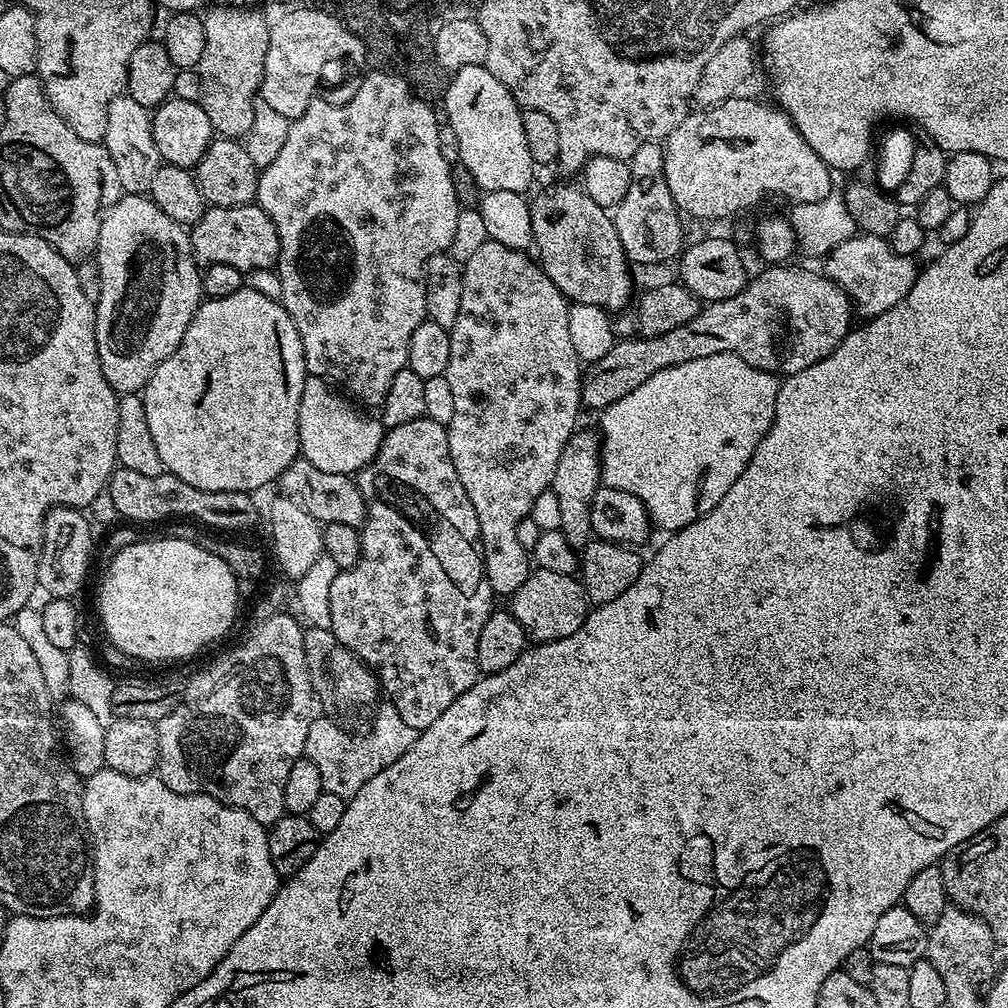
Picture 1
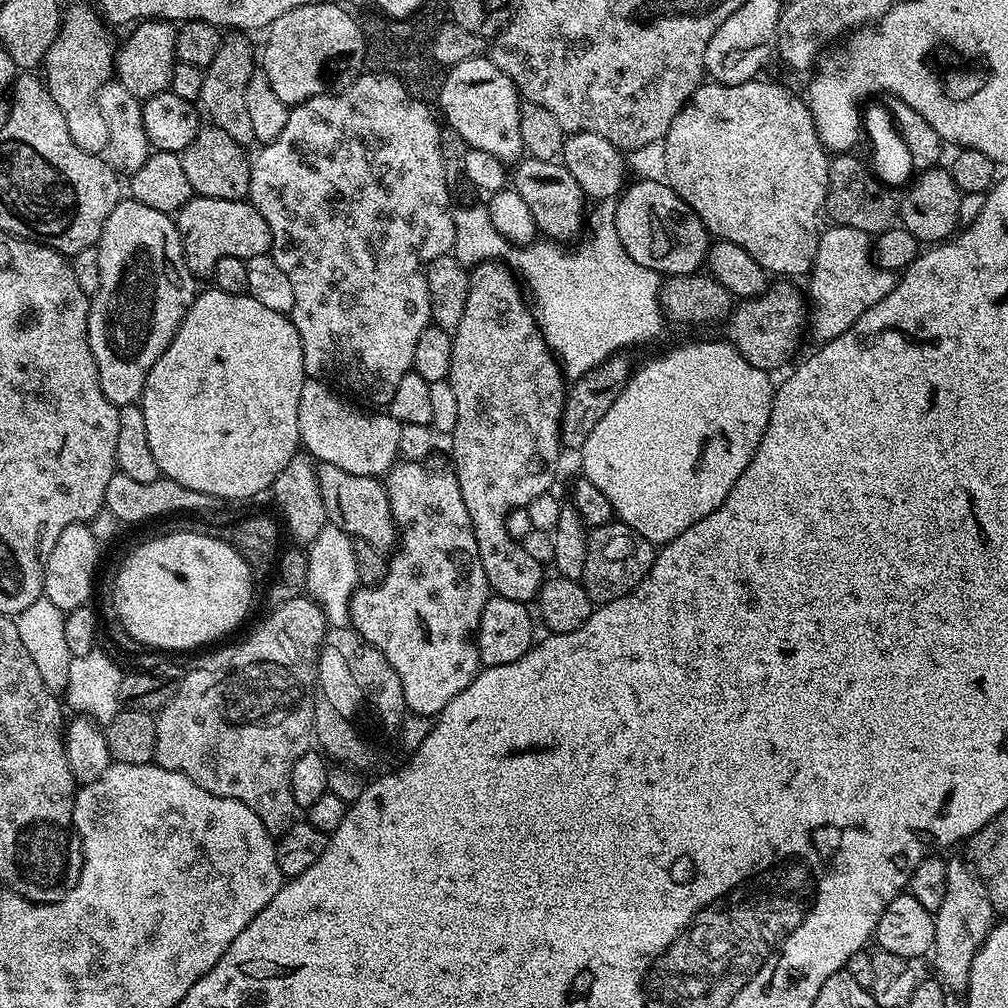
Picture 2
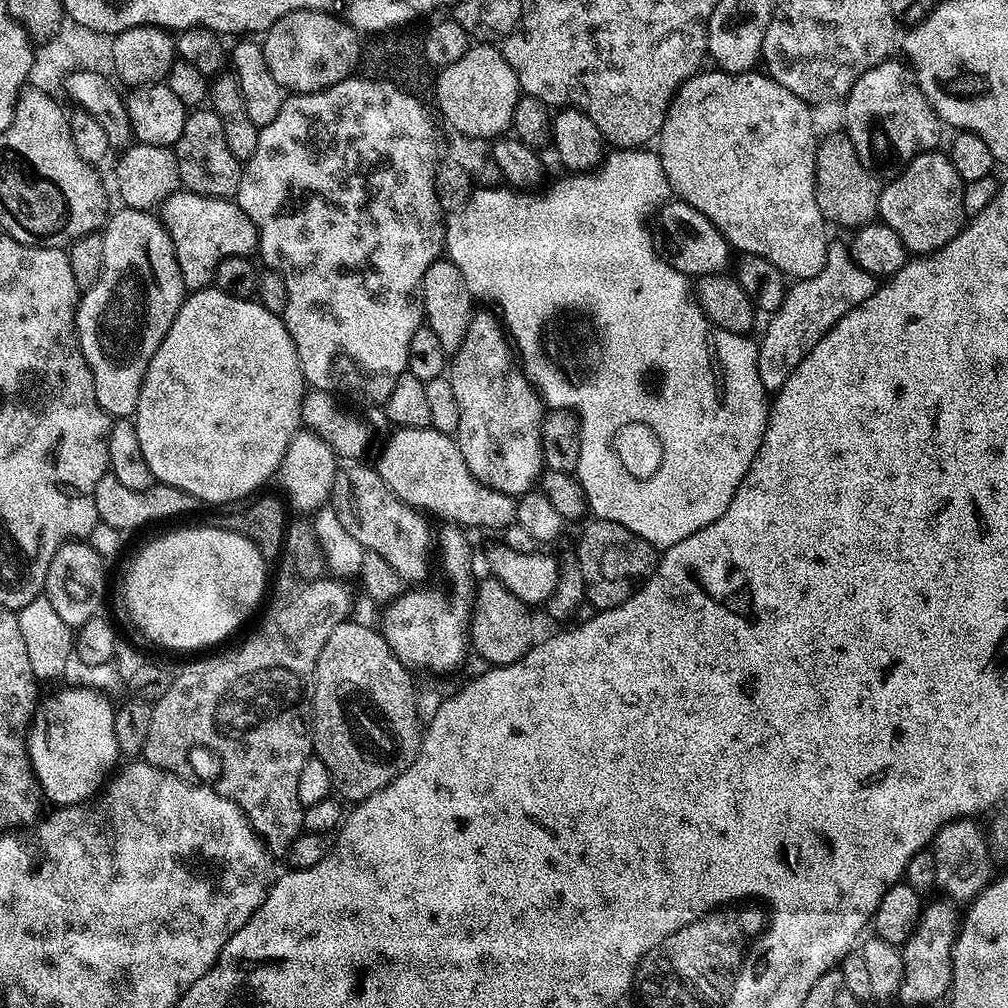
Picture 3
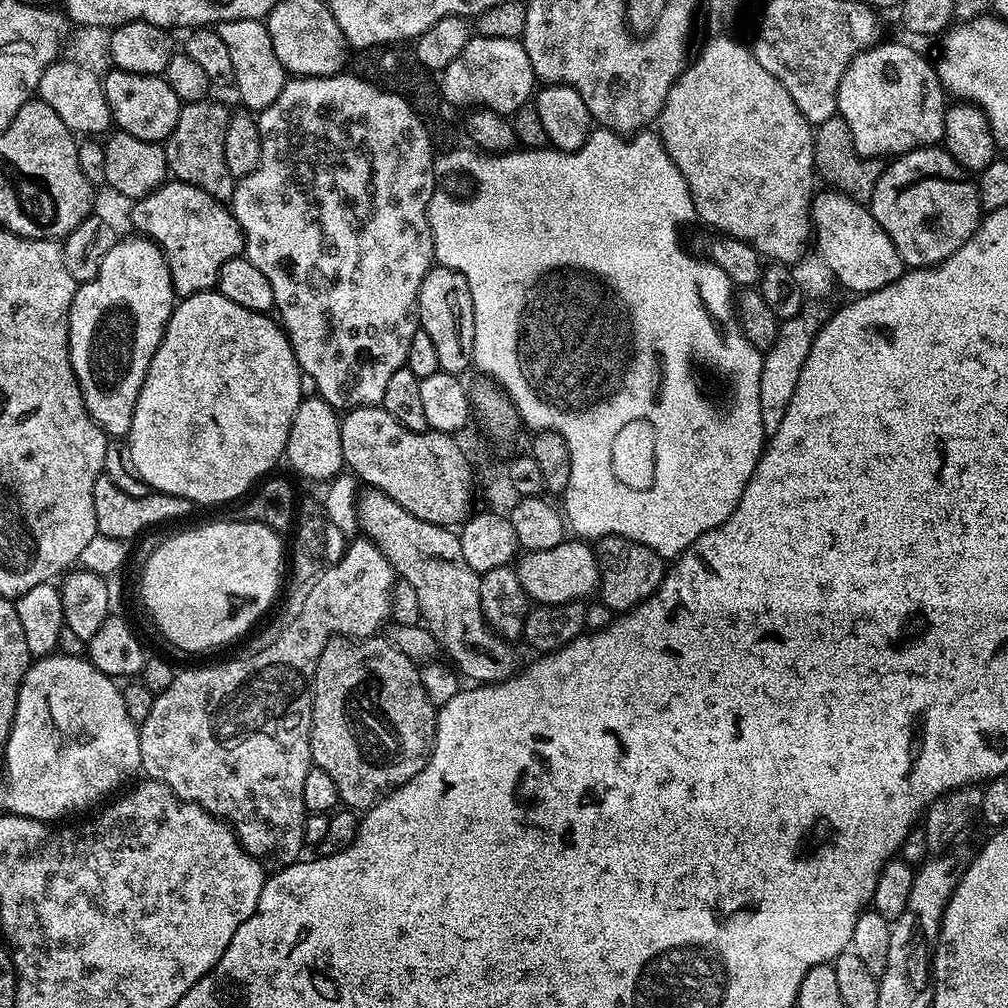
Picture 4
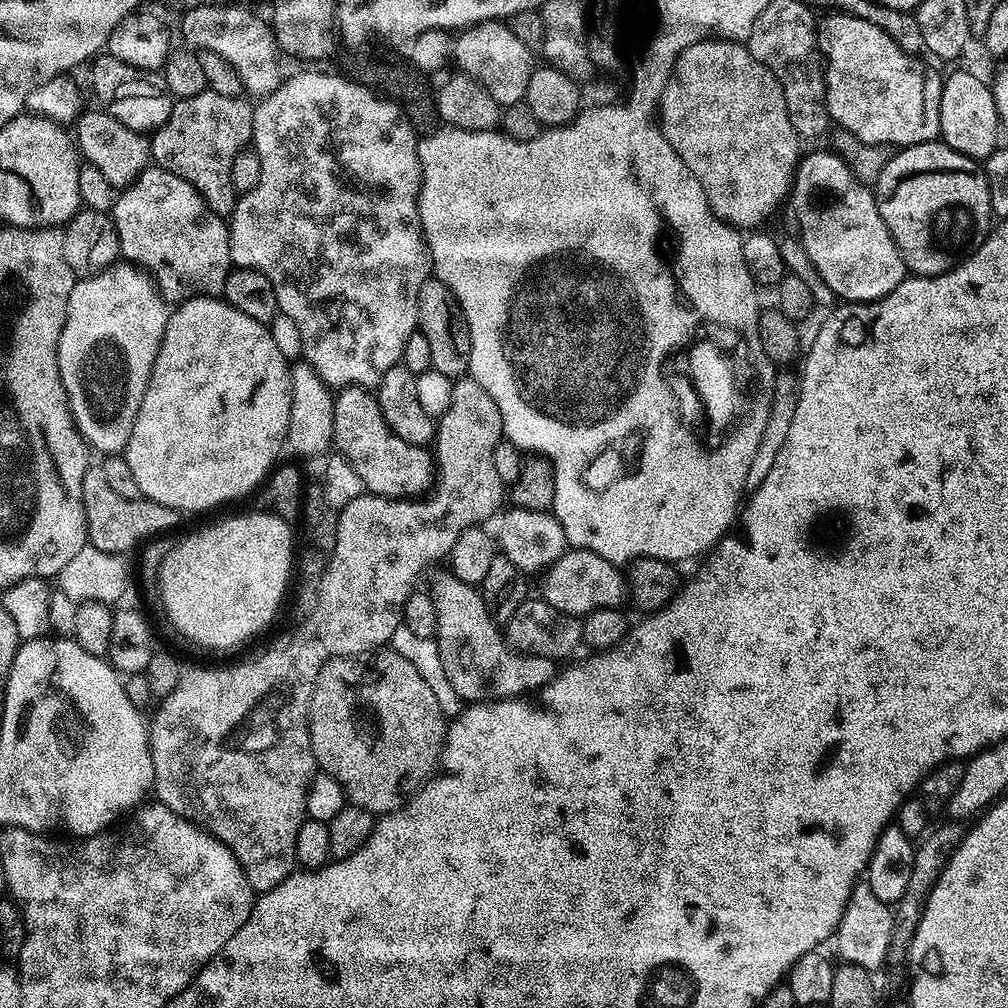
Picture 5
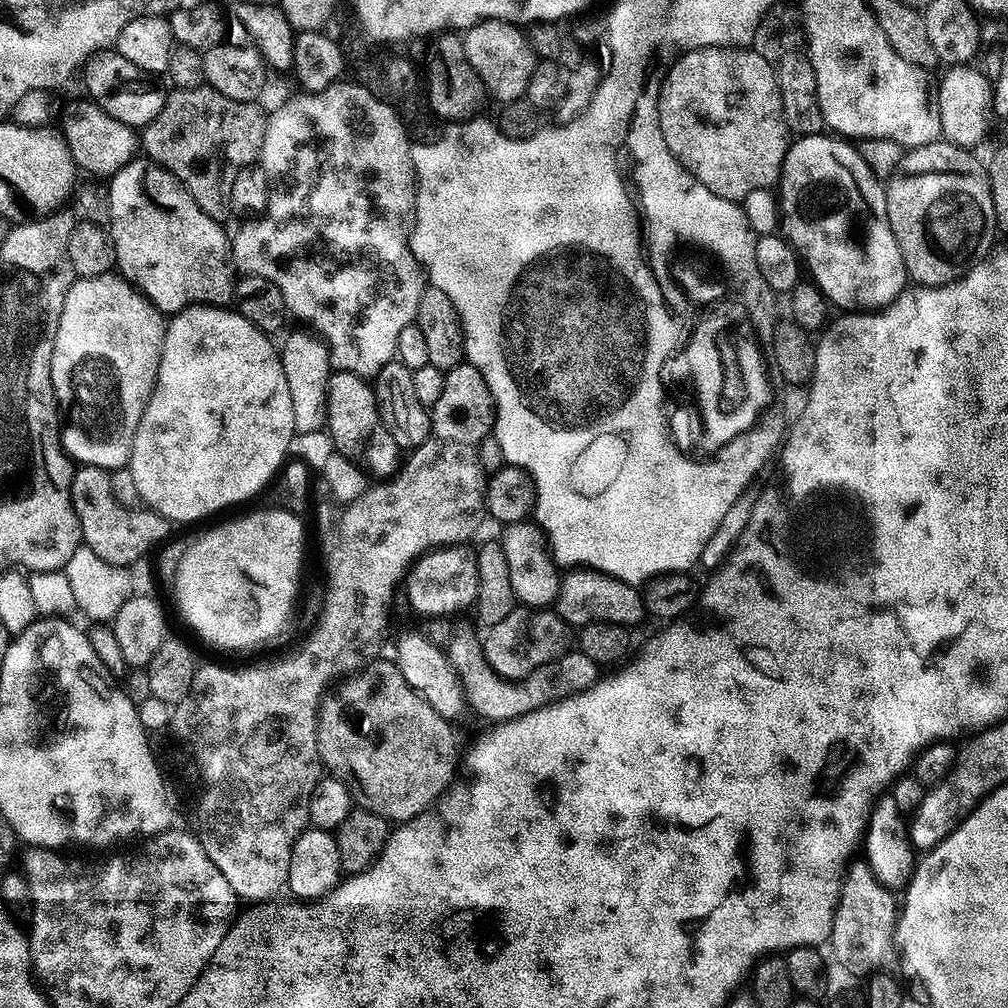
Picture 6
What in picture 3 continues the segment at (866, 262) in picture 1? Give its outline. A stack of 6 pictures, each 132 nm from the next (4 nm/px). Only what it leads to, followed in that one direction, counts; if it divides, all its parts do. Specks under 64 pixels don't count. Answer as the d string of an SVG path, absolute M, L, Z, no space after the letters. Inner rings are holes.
M836 240L828 245L826 262L814 278L795 281L788 290L782 306L767 317L764 337L759 337L758 378L762 378L765 393L774 394L786 382L790 374L818 346L818 342L854 306L866 302L876 292L877 279L862 270L852 260L844 245Z

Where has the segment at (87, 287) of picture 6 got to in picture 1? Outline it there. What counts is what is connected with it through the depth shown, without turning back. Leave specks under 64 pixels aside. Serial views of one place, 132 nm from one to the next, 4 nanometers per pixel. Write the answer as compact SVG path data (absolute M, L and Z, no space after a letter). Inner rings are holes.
M124 194L114 207L104 214L102 230L94 253L100 267L100 301L96 304L96 341L102 374L118 394L140 394L150 382L154 370L182 342L194 314L200 309L204 288L200 284L201 265L192 255L192 242L185 225L174 222L158 210L144 194Z

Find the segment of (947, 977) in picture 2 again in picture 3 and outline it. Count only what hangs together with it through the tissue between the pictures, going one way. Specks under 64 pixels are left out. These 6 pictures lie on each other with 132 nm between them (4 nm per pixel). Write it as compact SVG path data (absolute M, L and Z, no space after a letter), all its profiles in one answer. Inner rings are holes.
M976 818L953 819L936 831L930 850L936 863L936 883L952 900L968 902L993 879L992 852L989 837L980 829Z

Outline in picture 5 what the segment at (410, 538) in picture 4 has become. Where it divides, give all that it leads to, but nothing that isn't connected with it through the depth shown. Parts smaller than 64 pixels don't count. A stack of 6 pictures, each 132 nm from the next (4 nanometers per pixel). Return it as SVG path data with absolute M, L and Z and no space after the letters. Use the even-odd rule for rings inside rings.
M445 574L437 582L436 592L431 593L431 598L438 614L436 636L443 669L454 690L465 702L524 698L539 693L558 675L557 661L526 656L509 648L497 621L484 605L483 595L473 585Z

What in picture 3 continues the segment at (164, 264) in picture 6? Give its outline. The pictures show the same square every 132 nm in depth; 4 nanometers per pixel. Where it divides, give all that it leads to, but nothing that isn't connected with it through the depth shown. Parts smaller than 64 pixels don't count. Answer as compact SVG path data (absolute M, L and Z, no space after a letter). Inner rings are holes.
M181 190L164 200L158 215L174 242L178 270L182 274L185 289L188 290L209 287L215 281L216 267L222 258L251 257L260 247L260 235L256 232L254 222L250 222L235 199L219 200Z

